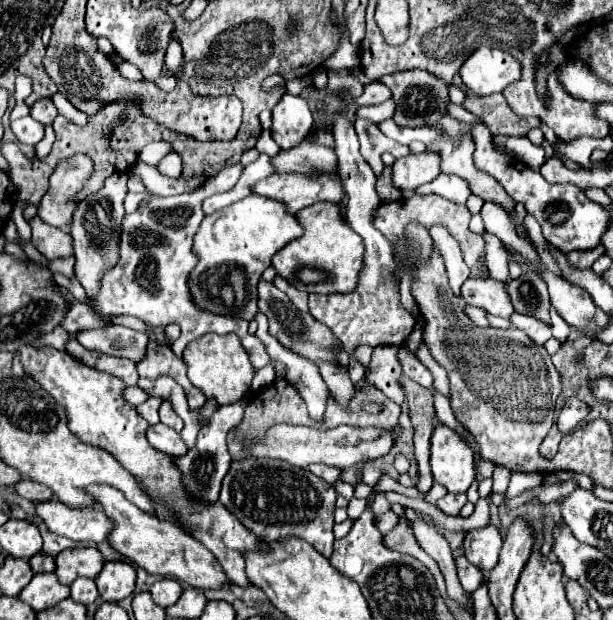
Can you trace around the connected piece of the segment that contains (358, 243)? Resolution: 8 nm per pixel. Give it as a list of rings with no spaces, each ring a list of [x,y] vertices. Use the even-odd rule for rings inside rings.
[[[315,203],[311,207],[305,207],[297,213],[301,217],[299,221],[305,227],[303,237],[291,241],[279,255],[273,255],[273,267],[281,277],[291,281],[295,287],[307,291],[307,293],[349,293],[357,287],[359,273],[363,269],[363,239],[359,233],[351,229],[347,219],[341,213],[341,207],[335,203]],[[305,269],[317,269],[321,273],[321,283],[311,283],[307,287],[305,283],[299,283],[299,273]]]

